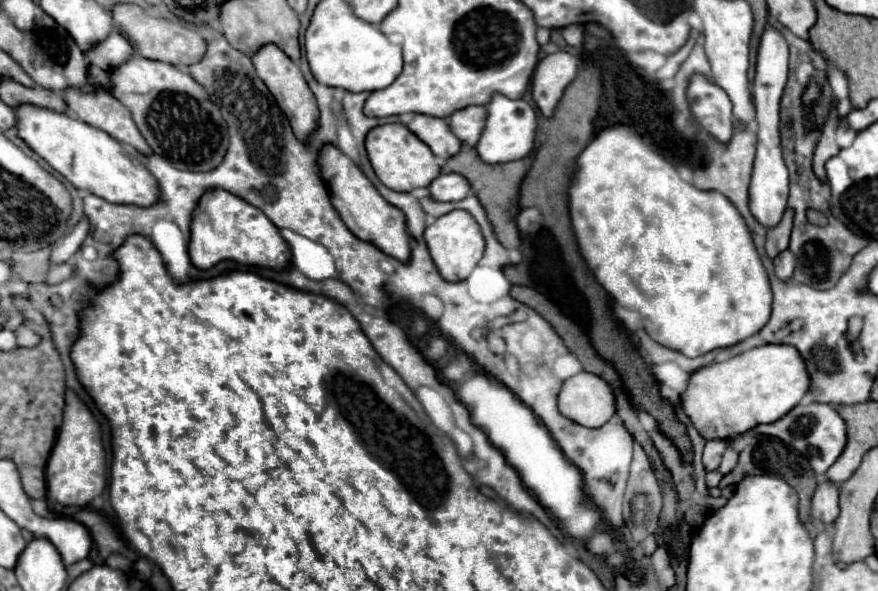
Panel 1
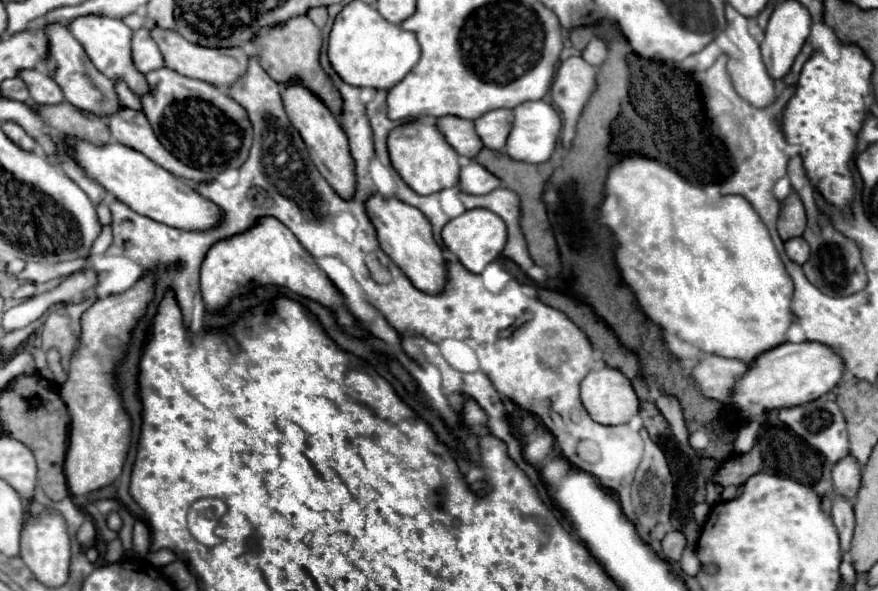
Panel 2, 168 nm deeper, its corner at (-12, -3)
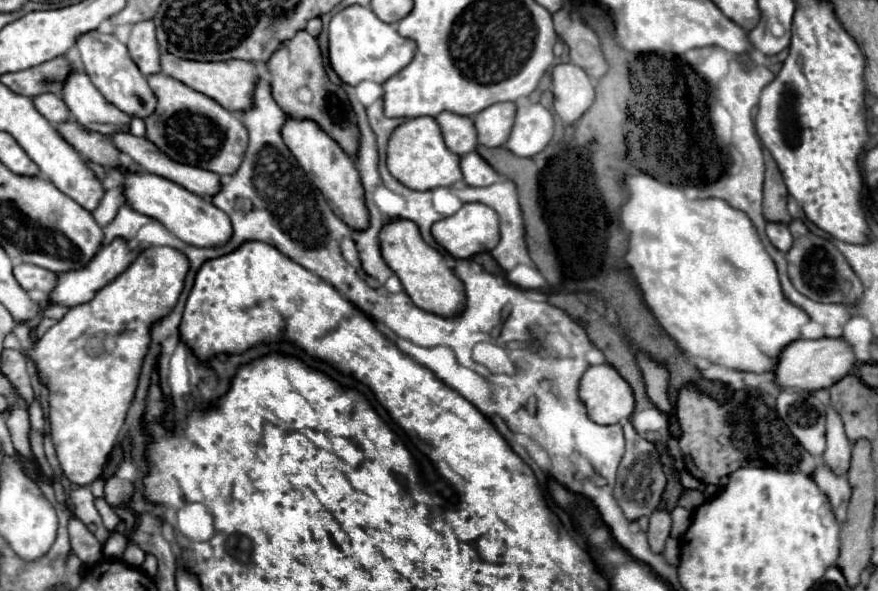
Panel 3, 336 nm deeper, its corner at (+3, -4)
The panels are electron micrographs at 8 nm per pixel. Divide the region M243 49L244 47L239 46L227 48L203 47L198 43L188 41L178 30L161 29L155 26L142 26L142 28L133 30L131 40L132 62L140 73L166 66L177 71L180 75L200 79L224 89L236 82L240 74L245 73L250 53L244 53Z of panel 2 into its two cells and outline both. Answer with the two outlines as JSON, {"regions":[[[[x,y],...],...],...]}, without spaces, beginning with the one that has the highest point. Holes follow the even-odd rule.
{"regions":[[[[148,26],[133,30],[131,55],[133,65],[140,73],[164,67],[164,59],[156,43],[152,40]]],[[[155,26],[149,27],[149,33],[158,50],[160,50],[160,54],[164,59],[164,66],[186,77],[200,79],[206,81],[206,83],[212,83],[212,85],[227,89],[229,85],[236,82],[240,74],[245,73],[245,68],[248,65],[250,53],[244,53],[242,51],[244,47],[203,47],[198,43],[188,41],[178,30],[161,29]]]]}

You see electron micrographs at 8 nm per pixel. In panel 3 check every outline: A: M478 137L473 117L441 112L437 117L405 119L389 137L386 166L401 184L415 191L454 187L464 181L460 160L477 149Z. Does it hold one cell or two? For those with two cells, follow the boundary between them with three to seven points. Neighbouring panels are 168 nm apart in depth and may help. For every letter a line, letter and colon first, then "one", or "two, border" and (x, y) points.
A: two, border (435, 117), (434, 119), (440, 128), (444, 143), (453, 152), (461, 156)

